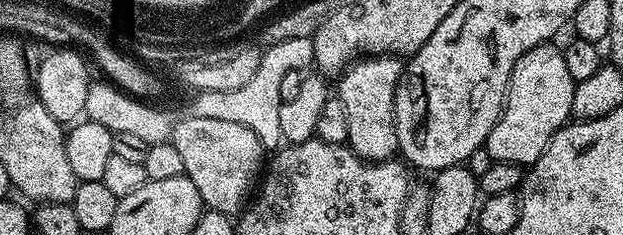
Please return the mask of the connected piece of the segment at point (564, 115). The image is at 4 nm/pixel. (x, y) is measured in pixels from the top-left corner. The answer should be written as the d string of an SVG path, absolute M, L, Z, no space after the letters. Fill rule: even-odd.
M546 44L531 48L515 64L509 81L509 91L505 93L505 107L501 110L501 119L491 128L489 139L485 141L484 149L495 162L510 162L522 168L528 168L543 156L547 144L551 144L551 136L559 132L571 118L571 96L575 83L571 71L567 69L564 49L557 44Z

